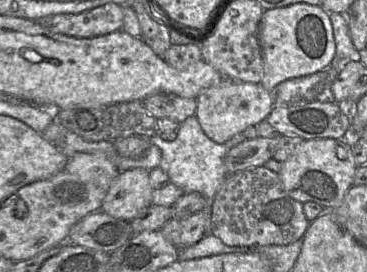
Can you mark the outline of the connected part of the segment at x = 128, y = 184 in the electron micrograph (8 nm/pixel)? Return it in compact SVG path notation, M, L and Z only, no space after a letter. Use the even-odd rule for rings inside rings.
M133 168L111 182L100 210L116 219L131 221L152 205L149 171Z

